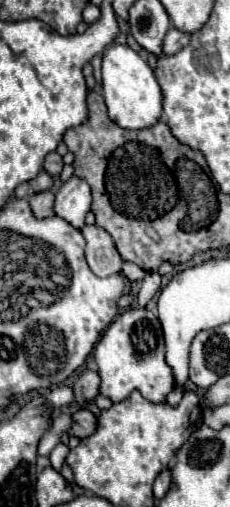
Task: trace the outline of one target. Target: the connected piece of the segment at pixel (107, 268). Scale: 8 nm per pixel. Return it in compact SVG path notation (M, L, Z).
M84 226L82 234L86 238L86 260L90 270L100 278L118 274L122 258L112 242L112 236L98 226Z

